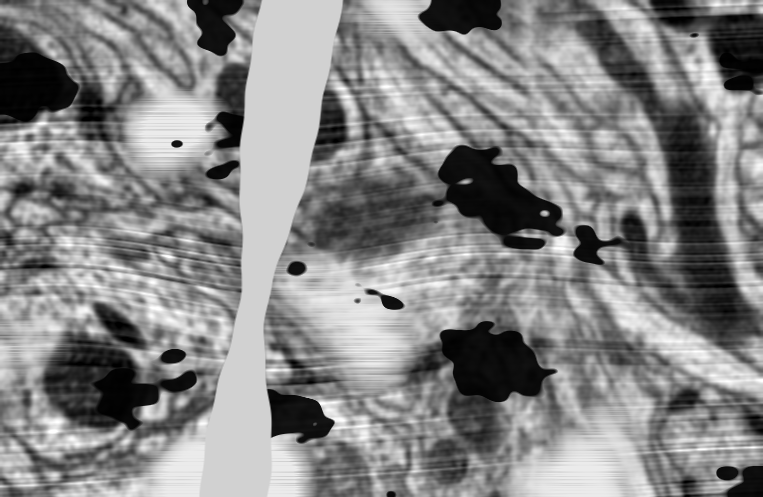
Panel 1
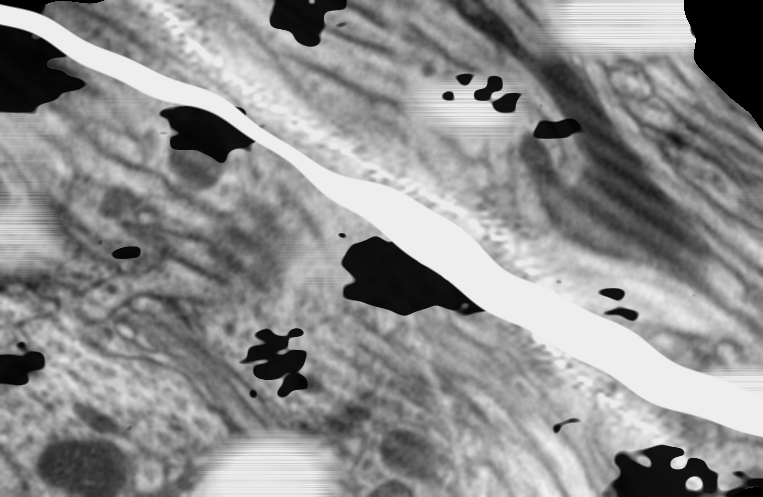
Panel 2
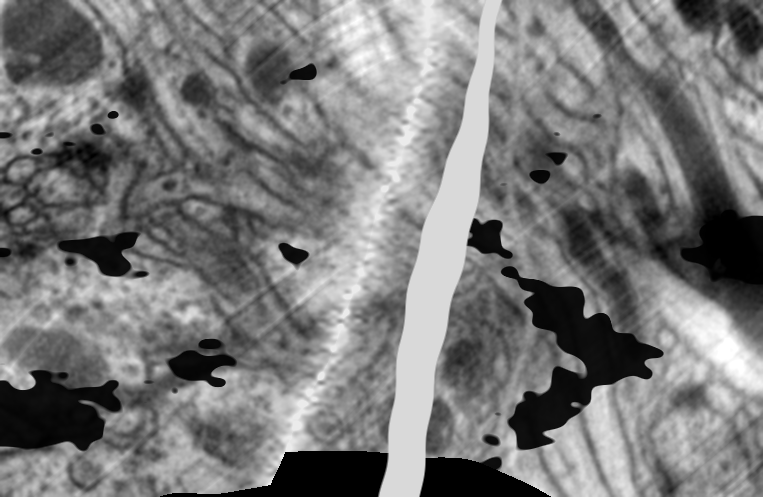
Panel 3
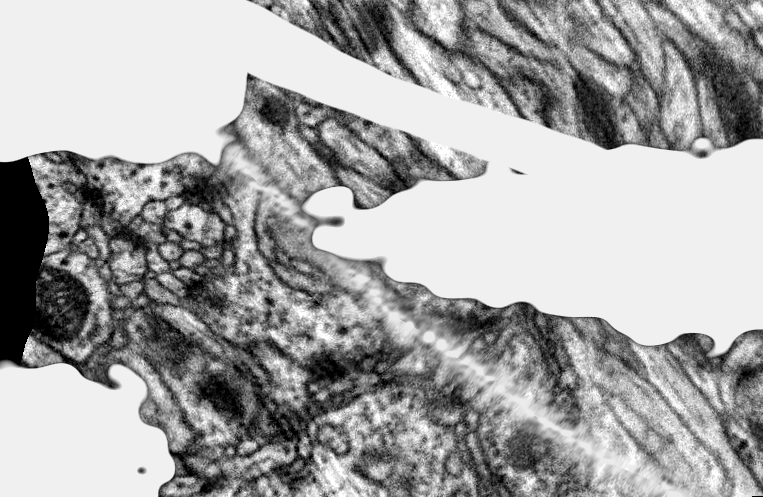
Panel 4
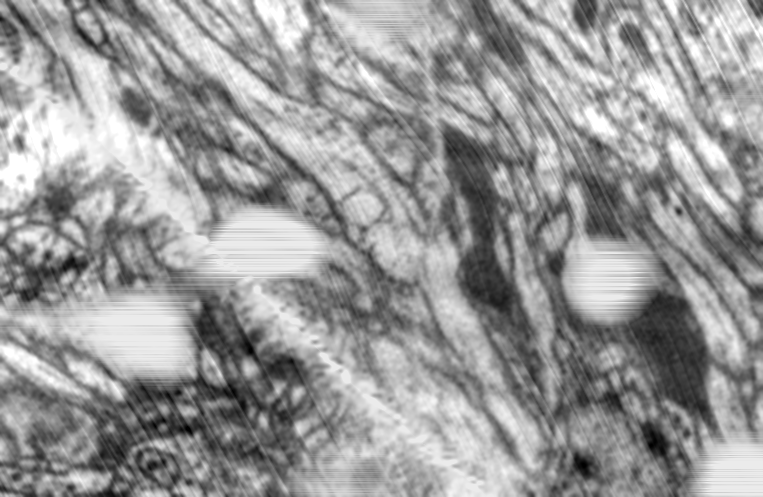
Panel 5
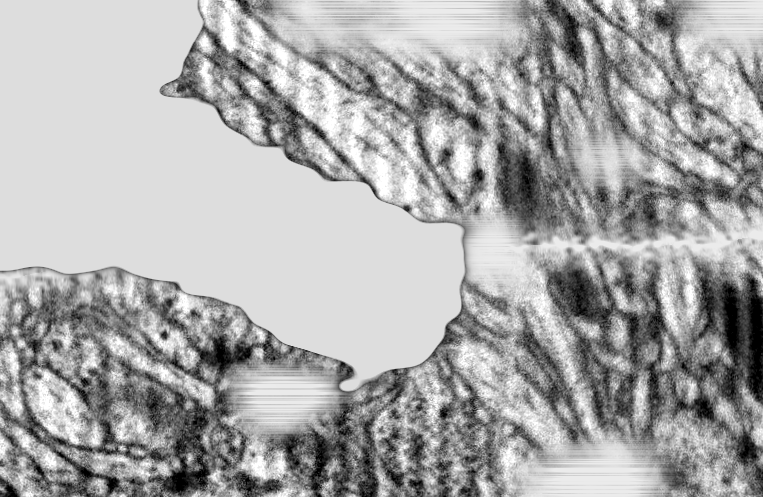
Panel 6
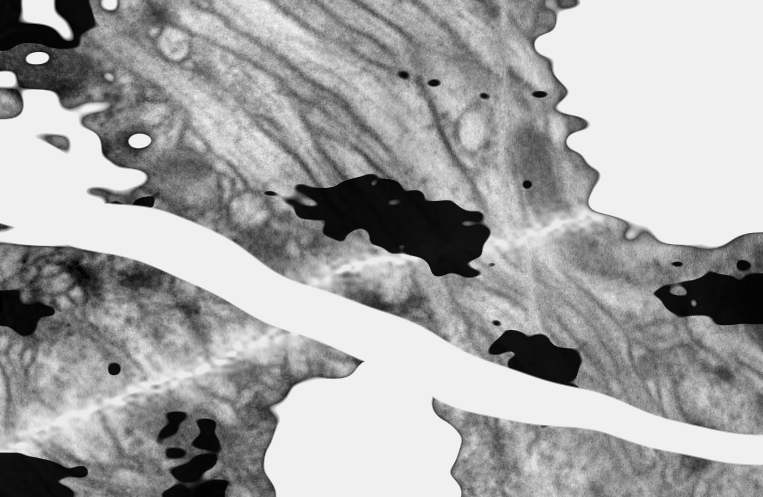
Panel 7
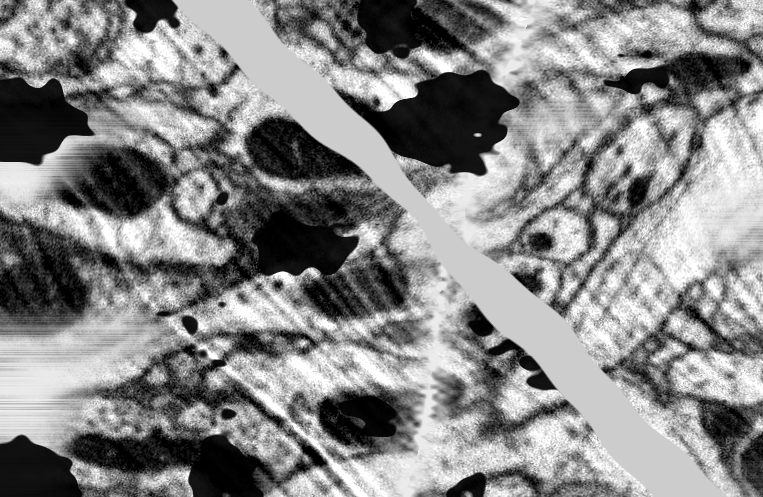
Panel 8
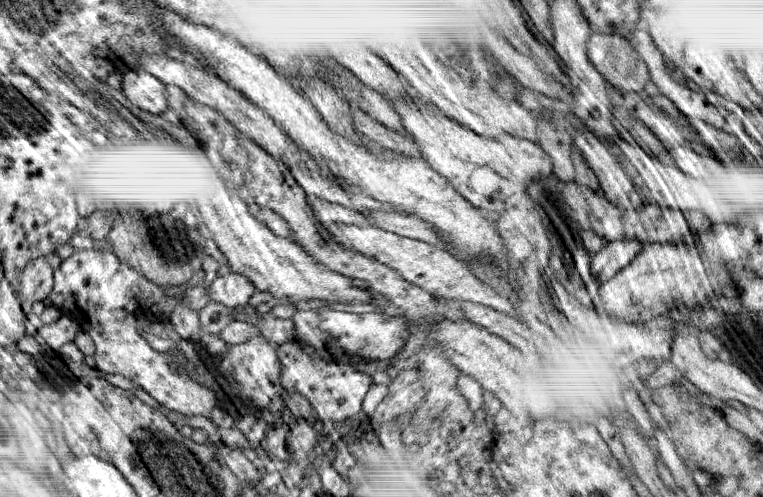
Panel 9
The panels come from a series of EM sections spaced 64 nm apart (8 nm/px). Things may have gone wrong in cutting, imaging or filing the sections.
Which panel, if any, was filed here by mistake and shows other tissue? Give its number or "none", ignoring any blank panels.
8

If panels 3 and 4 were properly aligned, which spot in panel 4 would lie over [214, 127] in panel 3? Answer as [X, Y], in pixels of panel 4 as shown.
[295, 143]

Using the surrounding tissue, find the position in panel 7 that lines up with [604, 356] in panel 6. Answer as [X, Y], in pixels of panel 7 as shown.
[623, 326]

